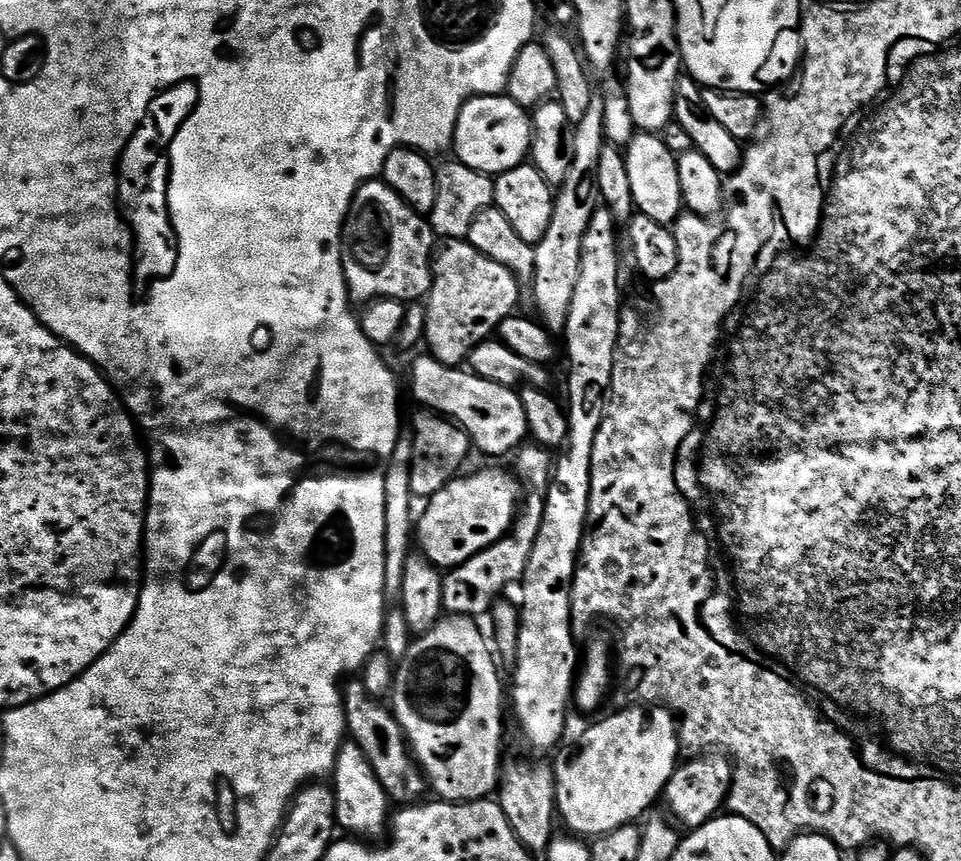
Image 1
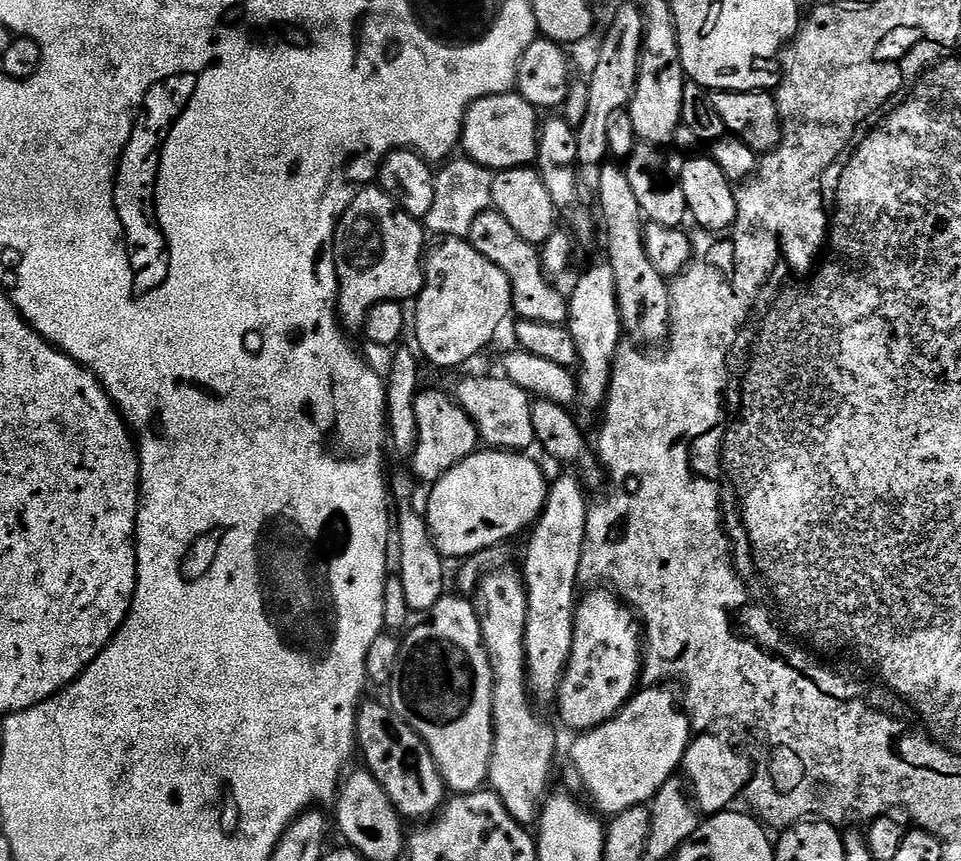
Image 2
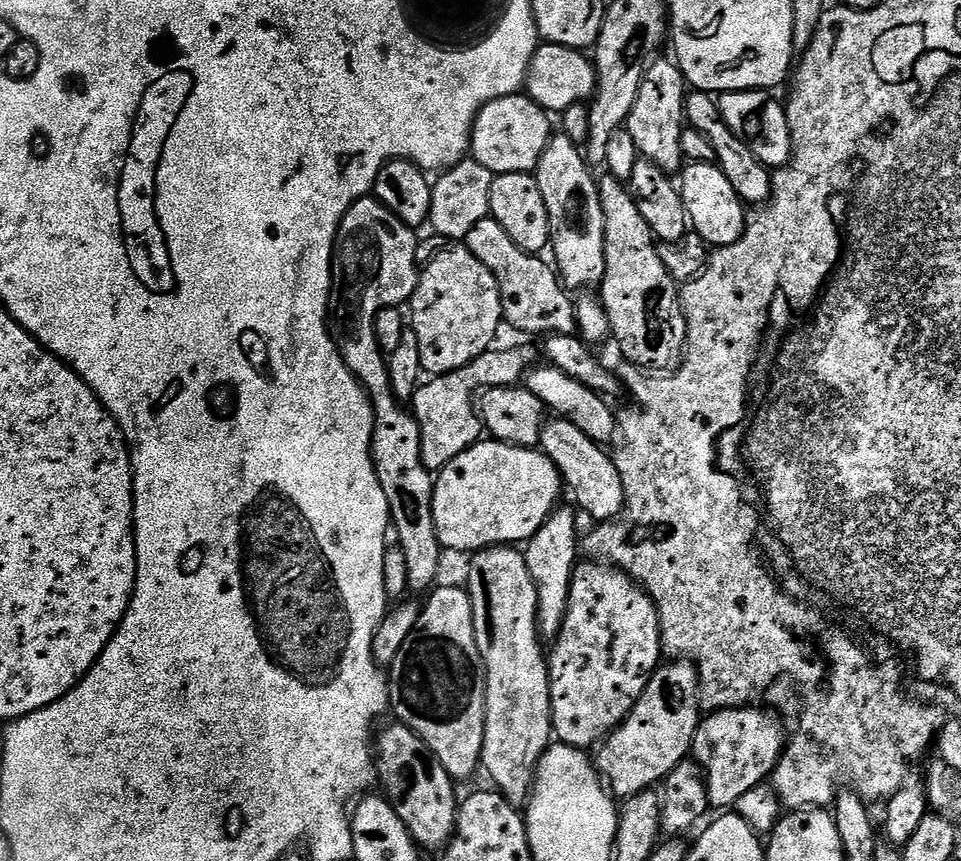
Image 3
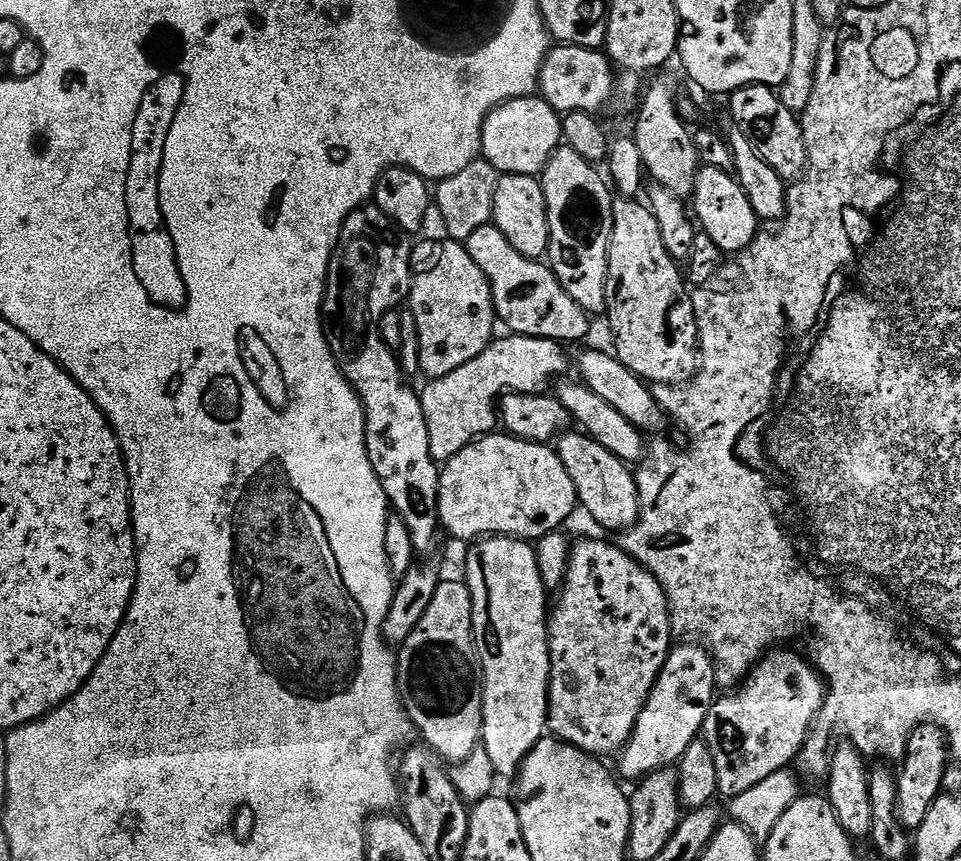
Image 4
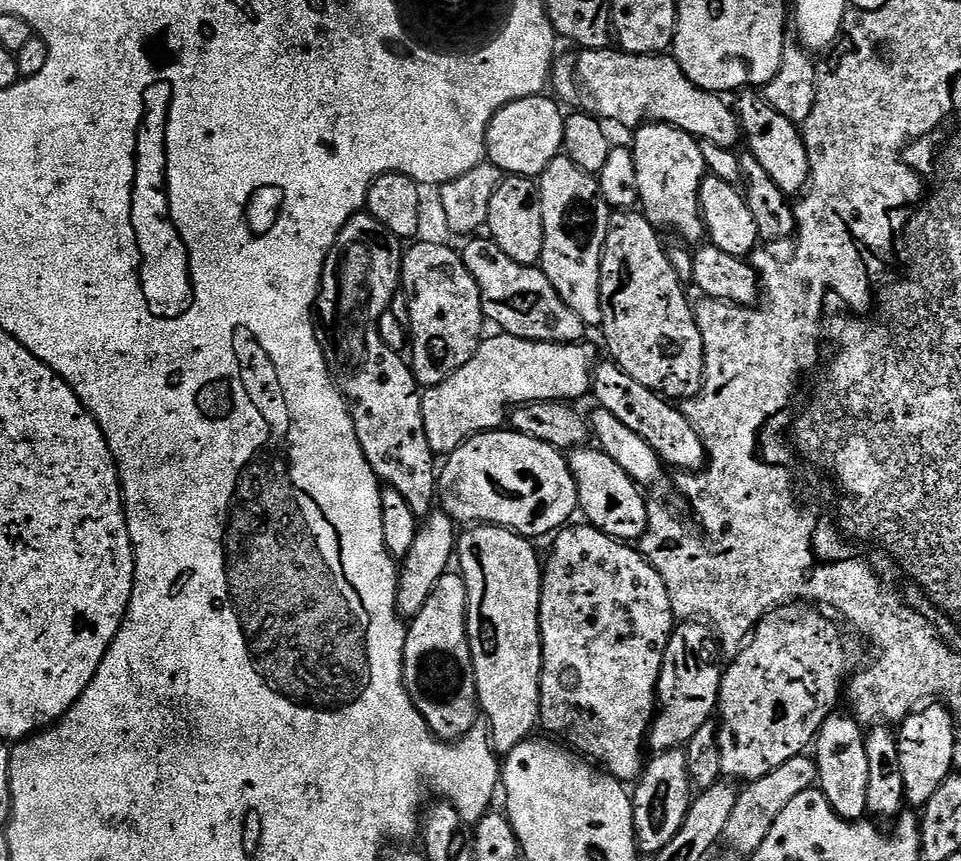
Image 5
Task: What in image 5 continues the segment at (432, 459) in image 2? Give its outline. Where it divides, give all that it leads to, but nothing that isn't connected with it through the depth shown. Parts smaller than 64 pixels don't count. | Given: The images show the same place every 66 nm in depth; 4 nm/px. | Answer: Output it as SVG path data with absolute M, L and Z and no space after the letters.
M507 334L489 335L481 340L474 358L466 362L446 382L438 382L438 386L423 389L420 405L422 406L422 422L426 426L426 442L430 442L430 450L437 457L447 457L458 446L462 446L470 437L479 432L494 432L500 424L509 419L510 410L522 404L559 400L576 402L576 399L589 395L593 385L593 373L599 356L597 348L590 340L578 344L555 344L554 342L538 342Z

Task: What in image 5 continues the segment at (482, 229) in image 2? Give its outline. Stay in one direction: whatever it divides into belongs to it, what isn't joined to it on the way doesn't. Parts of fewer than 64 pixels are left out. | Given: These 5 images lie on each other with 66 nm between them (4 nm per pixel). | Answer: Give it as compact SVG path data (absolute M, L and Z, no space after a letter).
M476 238L468 240L470 241L469 244L462 248L462 255L466 270L470 270L474 282L478 282L485 321L492 323L493 320L500 327L497 329L501 333L527 340L537 340L538 342L578 344L585 339L586 326L582 322L582 318L578 318L578 314L574 314L574 310L570 310L570 306L566 306L566 302L562 302L558 290L554 290L550 278L546 278L546 274L540 267L531 264L519 264L514 262L514 258L506 258L506 254L502 254L500 247L490 238L474 239Z

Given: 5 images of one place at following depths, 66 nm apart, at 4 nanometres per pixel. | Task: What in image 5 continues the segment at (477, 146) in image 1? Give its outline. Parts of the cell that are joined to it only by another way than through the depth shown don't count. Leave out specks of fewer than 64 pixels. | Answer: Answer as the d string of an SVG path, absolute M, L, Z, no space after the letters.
M548 94L522 98L502 106L488 127L486 156L490 163L509 176L541 176L554 157L561 155L564 147L566 112L559 106Z

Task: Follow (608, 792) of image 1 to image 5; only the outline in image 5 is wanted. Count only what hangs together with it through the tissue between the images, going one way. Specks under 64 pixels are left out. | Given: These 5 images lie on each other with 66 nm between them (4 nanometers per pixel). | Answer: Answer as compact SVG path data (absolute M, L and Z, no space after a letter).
M684 622L673 631L672 637L668 639L660 671L660 681L656 687L658 711L652 721L647 738L647 743L653 753L659 754L668 752L672 748L684 748L690 742L690 738L694 738L695 732L713 719L720 702L720 678L722 675L720 656L722 657L722 648L718 643L718 637L707 623Z

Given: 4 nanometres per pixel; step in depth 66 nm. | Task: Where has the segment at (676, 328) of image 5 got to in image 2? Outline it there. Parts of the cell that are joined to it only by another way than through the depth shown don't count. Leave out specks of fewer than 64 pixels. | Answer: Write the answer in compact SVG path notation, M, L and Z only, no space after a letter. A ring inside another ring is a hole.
M608 162L600 169L598 186L594 196L600 199L602 232L608 235L606 259L612 263L616 298L620 311L620 322L625 333L634 339L644 339L648 344L663 345L670 335L672 323L672 293L670 284L654 268L644 246L646 219L640 211L637 195L627 178L625 169L619 163ZM604 219L604 224L603 220Z

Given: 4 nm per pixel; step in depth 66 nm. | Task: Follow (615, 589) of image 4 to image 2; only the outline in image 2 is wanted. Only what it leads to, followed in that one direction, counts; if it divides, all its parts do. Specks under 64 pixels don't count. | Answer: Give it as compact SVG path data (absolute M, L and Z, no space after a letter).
M592 590L588 597L581 599L576 605L576 621L574 622L574 642L570 650L570 658L568 665L564 671L564 677L560 680L560 689L556 692L554 701L555 707L560 707L560 720L568 728L573 728L573 733L579 734L588 732L591 728L602 726L610 718L614 718L620 712L620 709L632 699L634 693L637 691L638 685L642 680L642 625L635 612L620 599L619 596L613 594L608 590Z

